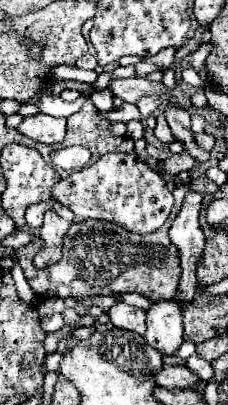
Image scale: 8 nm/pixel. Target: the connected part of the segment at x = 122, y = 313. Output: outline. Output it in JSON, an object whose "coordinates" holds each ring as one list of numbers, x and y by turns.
{"coordinates":[[117,302,107,314,111,318,111,324,117,328,131,330,137,334,145,332,145,312,141,308,129,306,125,302]]}

